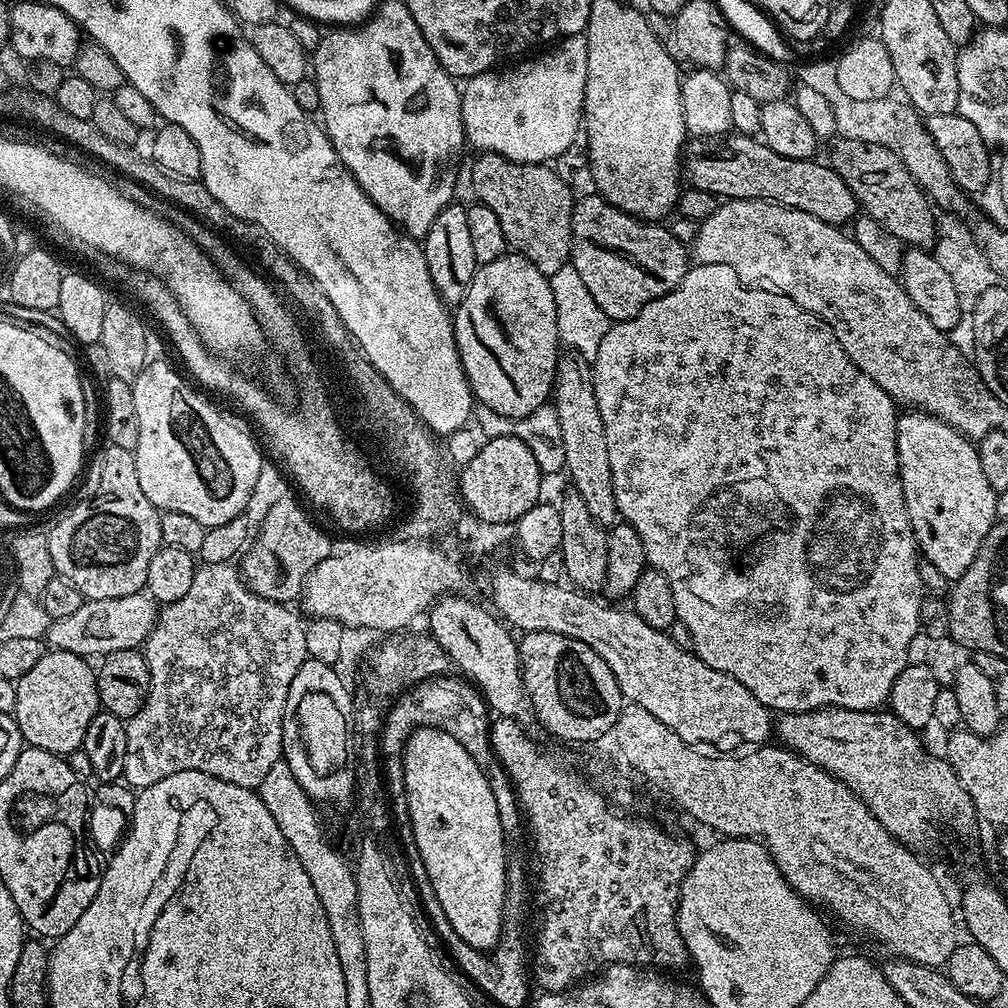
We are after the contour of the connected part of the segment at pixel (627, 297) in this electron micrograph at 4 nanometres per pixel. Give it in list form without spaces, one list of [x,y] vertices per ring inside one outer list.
[[[599,194],[591,195],[579,197],[572,205],[570,262],[609,321],[633,320],[642,306],[662,298],[682,282],[690,267],[689,249],[674,238],[671,227],[639,220],[610,206]]]

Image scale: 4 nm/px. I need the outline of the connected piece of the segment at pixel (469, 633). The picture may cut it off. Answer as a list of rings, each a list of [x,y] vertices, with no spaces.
[[[464,594],[440,597],[426,613],[427,631],[438,642],[438,646],[442,646],[446,654],[450,654],[457,669],[480,689],[485,703],[496,716],[527,721],[527,716],[532,712],[532,701],[524,689],[517,641],[514,636],[512,640],[513,633],[487,607],[484,609],[482,605],[475,604],[466,597]]]

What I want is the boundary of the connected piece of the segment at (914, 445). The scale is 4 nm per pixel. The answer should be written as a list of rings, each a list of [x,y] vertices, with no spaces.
[[[904,410],[896,418],[896,453],[904,495],[902,512],[906,517],[907,527],[915,543],[916,540],[920,543],[920,548],[924,551],[923,559],[934,563],[939,573],[949,582],[954,582],[959,576],[966,574],[966,566],[974,562],[978,546],[982,546],[986,534],[998,520],[998,493],[992,489],[990,482],[986,482],[986,474],[982,474],[982,462],[978,462],[976,444],[937,416],[919,410]]]

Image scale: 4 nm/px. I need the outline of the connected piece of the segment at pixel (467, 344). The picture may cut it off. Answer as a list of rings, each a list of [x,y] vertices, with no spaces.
[[[509,251],[494,258],[494,262],[479,265],[462,302],[455,305],[452,325],[468,385],[479,403],[515,420],[529,416],[549,403],[556,383],[556,364],[562,355],[562,345],[558,334],[558,310],[554,310],[552,281],[542,274],[542,270],[538,270],[538,266],[534,266],[534,262],[518,252]]]

